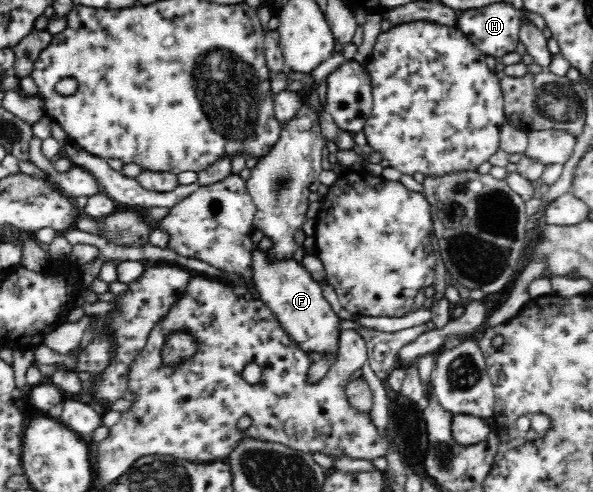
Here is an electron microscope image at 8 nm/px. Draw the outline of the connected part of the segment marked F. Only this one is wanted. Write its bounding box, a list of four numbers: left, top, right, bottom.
[249,241,340,354]

